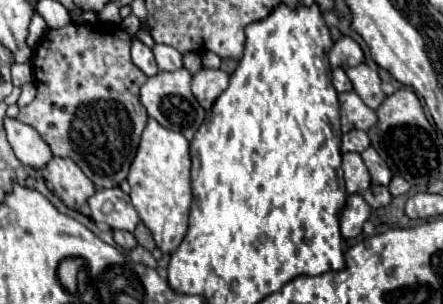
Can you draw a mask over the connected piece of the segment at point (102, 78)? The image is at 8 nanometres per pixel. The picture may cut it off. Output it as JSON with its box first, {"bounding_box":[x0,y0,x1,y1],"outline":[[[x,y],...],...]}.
{"bounding_box":[18,23,148,189],"outline":[[[68,23],[66,27],[48,29],[34,53],[32,69],[36,79],[36,99],[20,109],[18,121],[34,127],[40,137],[50,145],[56,157],[72,159],[96,189],[118,187],[126,177],[136,157],[140,135],[146,127],[148,115],[140,103],[138,91],[146,83],[146,75],[130,59],[132,35],[116,25],[94,25],[94,23]]]}

